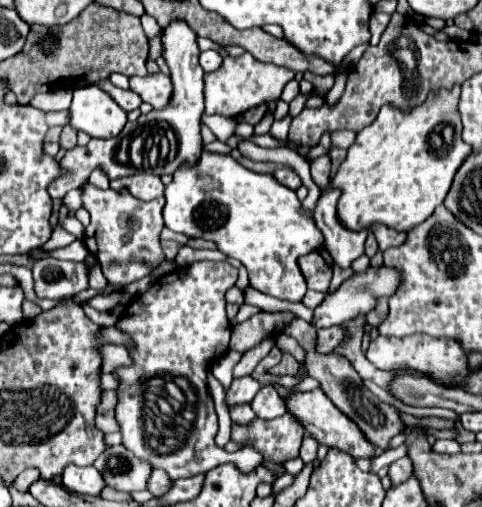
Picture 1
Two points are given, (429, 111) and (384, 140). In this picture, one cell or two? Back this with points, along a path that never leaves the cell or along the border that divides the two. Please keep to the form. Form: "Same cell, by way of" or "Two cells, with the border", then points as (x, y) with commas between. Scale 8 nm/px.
Same cell, by way of (414, 130)

